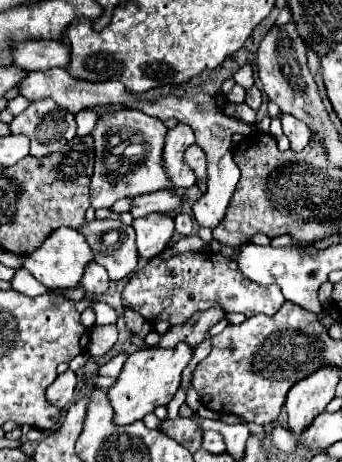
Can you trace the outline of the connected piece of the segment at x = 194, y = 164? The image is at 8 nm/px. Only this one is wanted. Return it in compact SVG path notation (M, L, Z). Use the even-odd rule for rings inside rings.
M196 144L185 152L185 162L195 170L197 180L207 180L205 178L205 168L203 168L203 150Z

